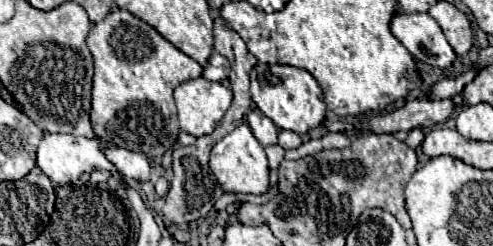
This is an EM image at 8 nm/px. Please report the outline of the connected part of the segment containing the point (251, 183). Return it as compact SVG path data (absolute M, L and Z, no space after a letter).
M247 124L237 126L233 132L229 132L225 138L221 138L213 150L209 166L217 178L217 182L223 186L225 192L245 192L245 194L265 194L269 190L269 166L267 156L259 140L251 134Z

